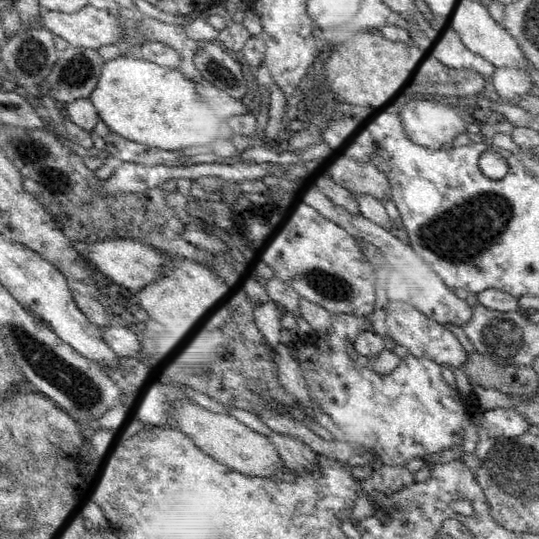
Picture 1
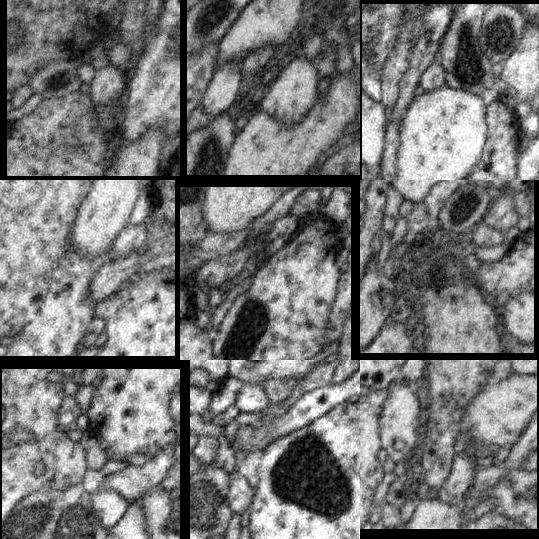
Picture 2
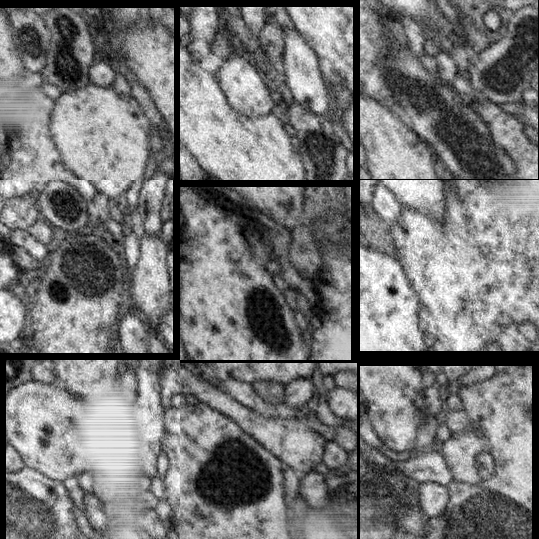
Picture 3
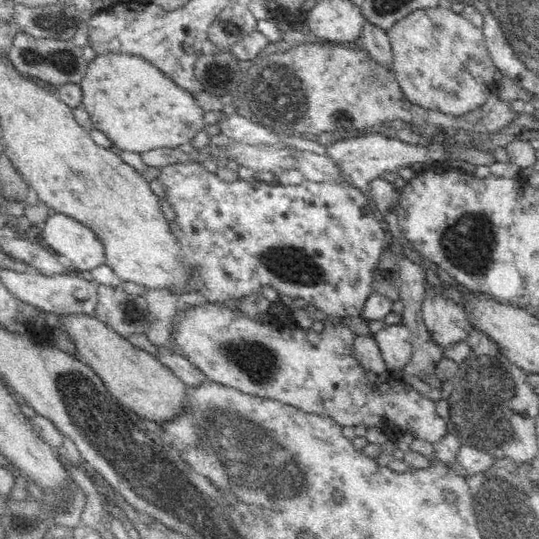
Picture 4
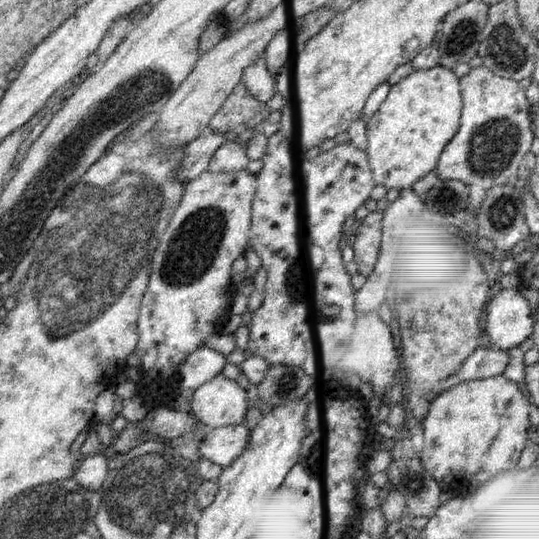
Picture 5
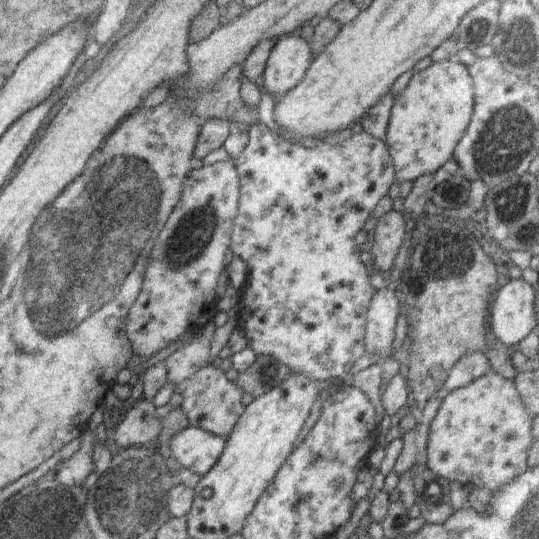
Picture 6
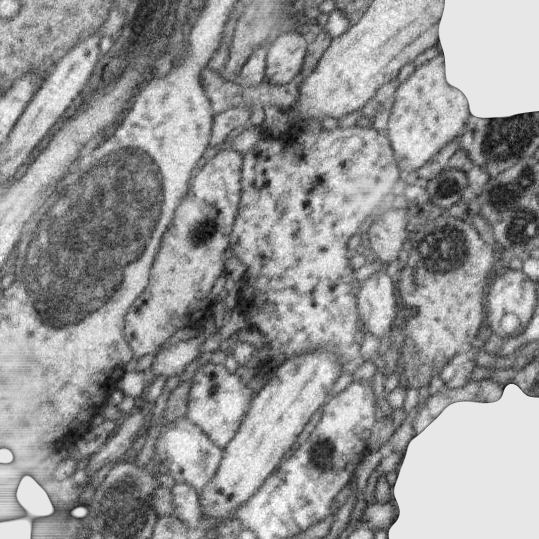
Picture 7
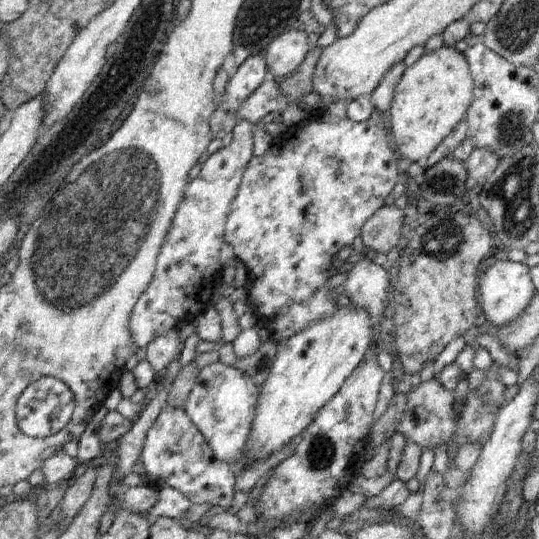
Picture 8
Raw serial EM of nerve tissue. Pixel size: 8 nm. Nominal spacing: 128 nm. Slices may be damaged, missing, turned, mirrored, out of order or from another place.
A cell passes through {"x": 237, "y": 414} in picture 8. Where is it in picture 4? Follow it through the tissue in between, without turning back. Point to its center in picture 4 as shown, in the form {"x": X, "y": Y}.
{"x": 395, "y": 341}

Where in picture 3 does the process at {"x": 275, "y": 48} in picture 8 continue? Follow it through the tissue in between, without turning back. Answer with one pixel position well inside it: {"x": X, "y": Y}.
{"x": 241, "y": 83}

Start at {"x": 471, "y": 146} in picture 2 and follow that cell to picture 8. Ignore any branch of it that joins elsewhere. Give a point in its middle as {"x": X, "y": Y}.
{"x": 434, "y": 97}

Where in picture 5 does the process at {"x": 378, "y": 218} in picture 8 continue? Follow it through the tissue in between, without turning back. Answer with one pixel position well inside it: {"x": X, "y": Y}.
{"x": 367, "y": 245}

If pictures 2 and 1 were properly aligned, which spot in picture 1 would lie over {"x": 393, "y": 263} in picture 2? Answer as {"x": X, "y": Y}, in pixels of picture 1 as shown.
{"x": 280, "y": 148}

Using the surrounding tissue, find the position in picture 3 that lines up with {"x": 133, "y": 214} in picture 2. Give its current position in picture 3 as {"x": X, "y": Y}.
{"x": 399, "y": 208}

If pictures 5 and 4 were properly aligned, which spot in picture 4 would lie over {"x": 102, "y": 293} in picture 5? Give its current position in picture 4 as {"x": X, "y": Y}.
{"x": 284, "y": 447}

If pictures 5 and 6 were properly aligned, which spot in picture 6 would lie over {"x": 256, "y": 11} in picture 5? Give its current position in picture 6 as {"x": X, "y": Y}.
{"x": 241, "y": 12}

